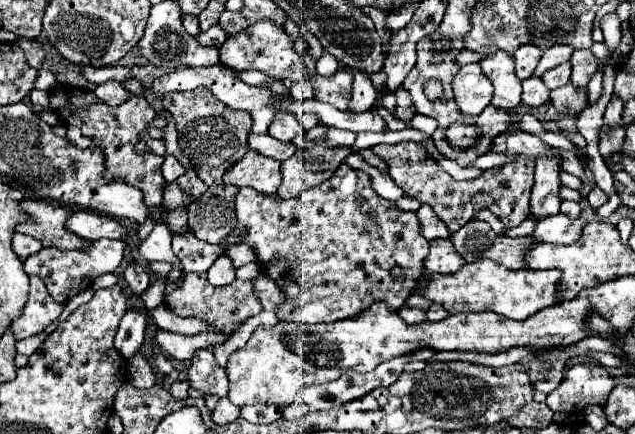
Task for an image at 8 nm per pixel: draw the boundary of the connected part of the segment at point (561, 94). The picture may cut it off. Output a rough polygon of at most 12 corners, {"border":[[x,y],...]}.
{"border":[[573,82],[551,92],[551,104],[561,114],[587,108],[587,90]]}

